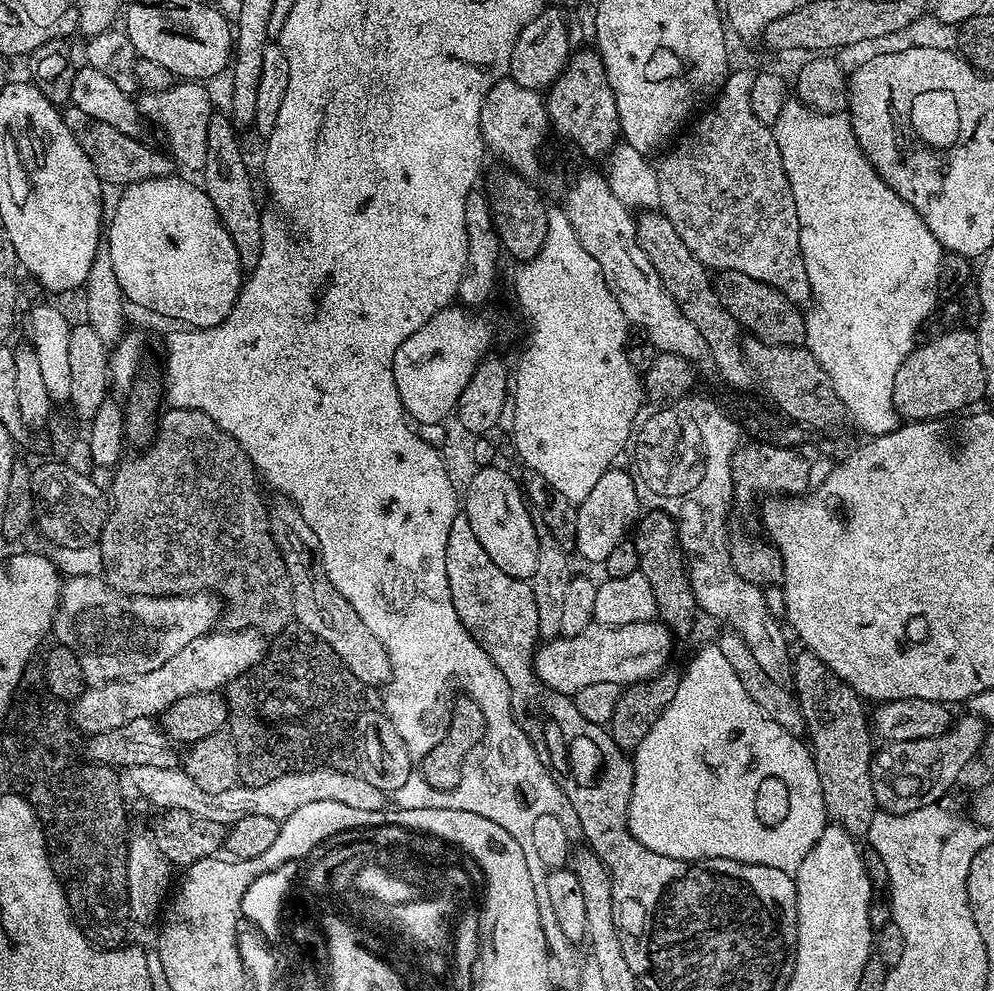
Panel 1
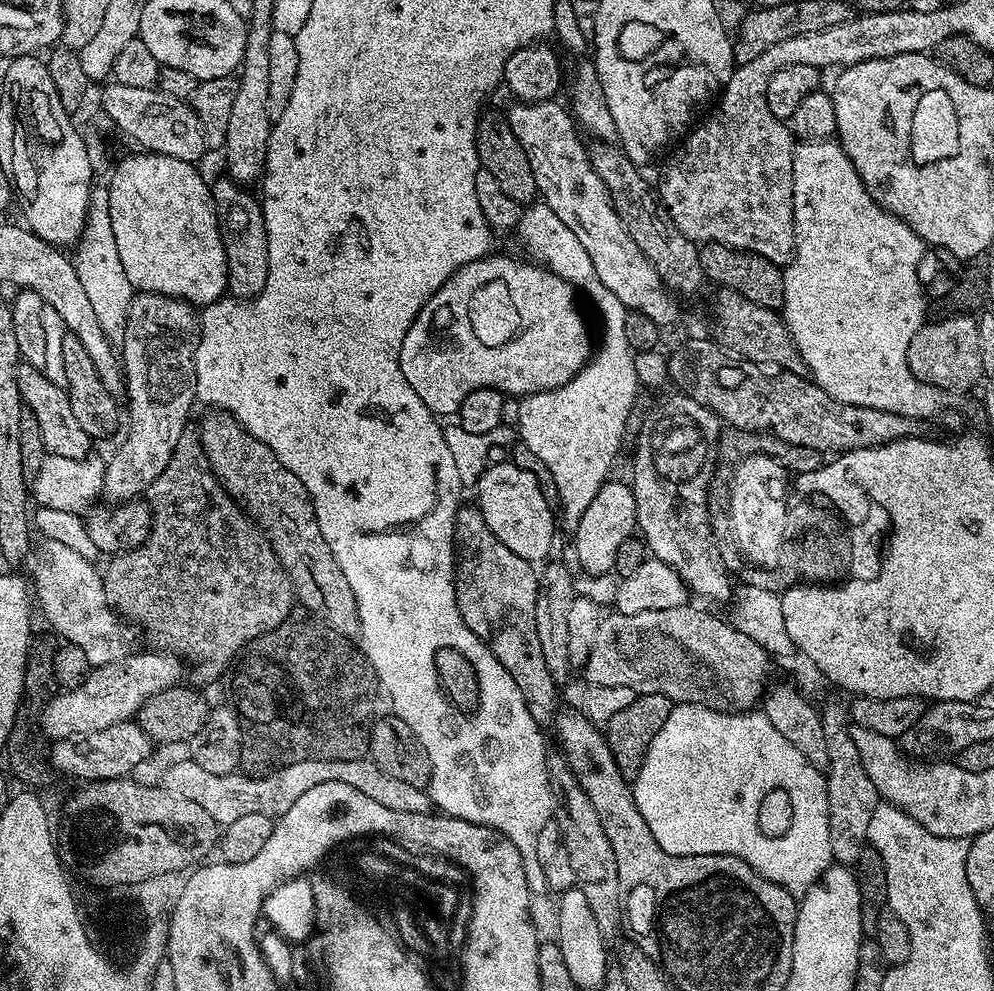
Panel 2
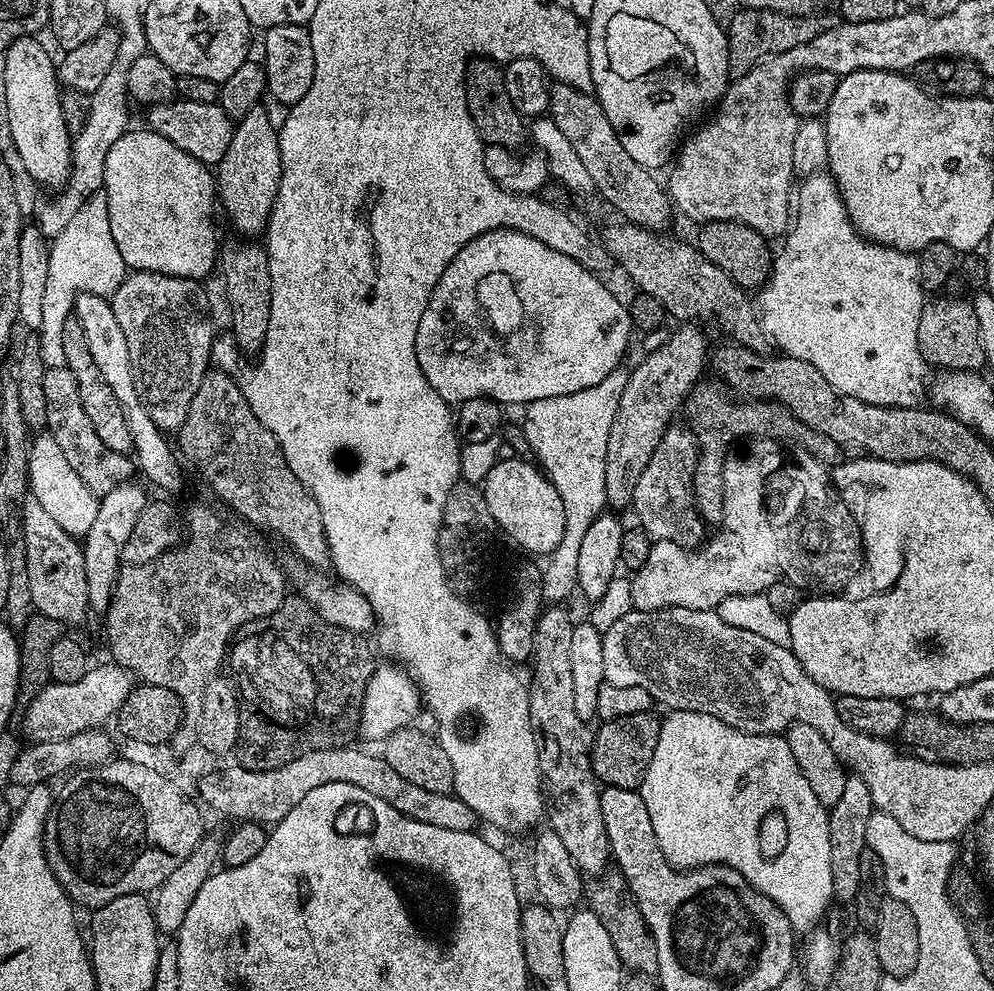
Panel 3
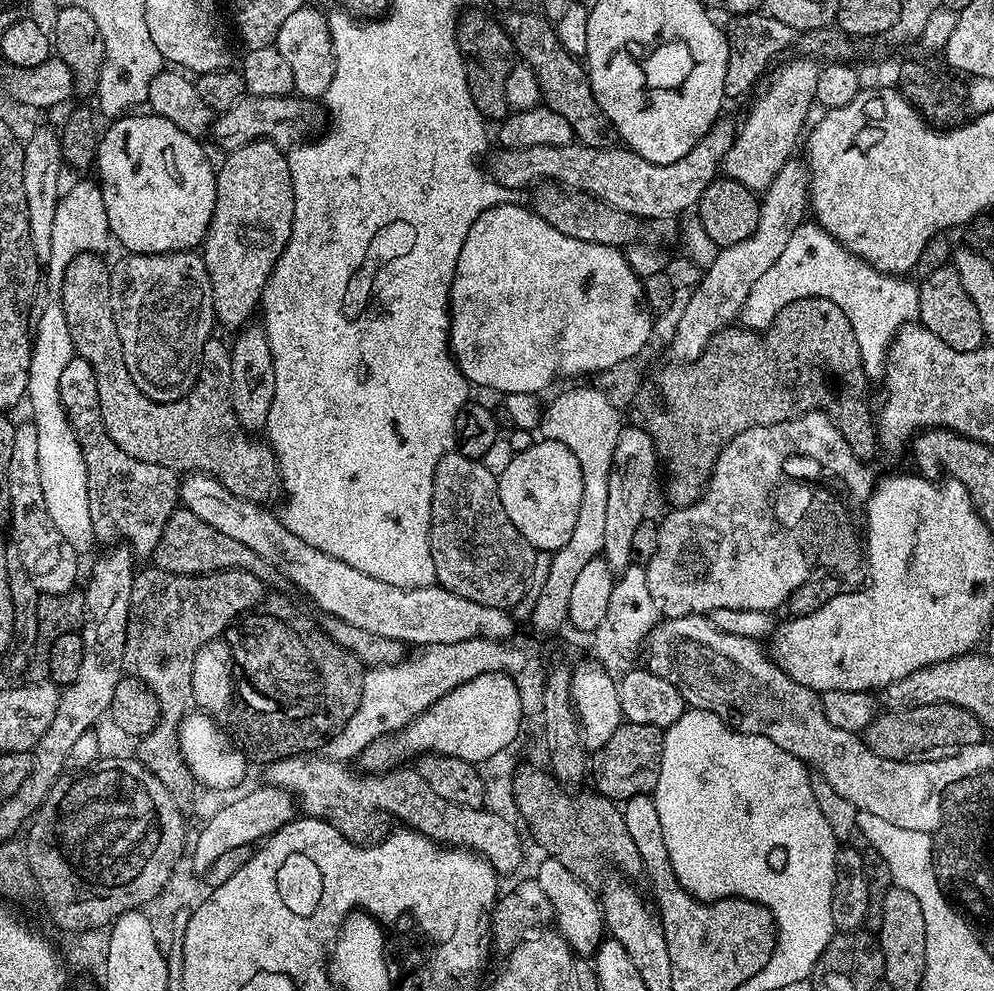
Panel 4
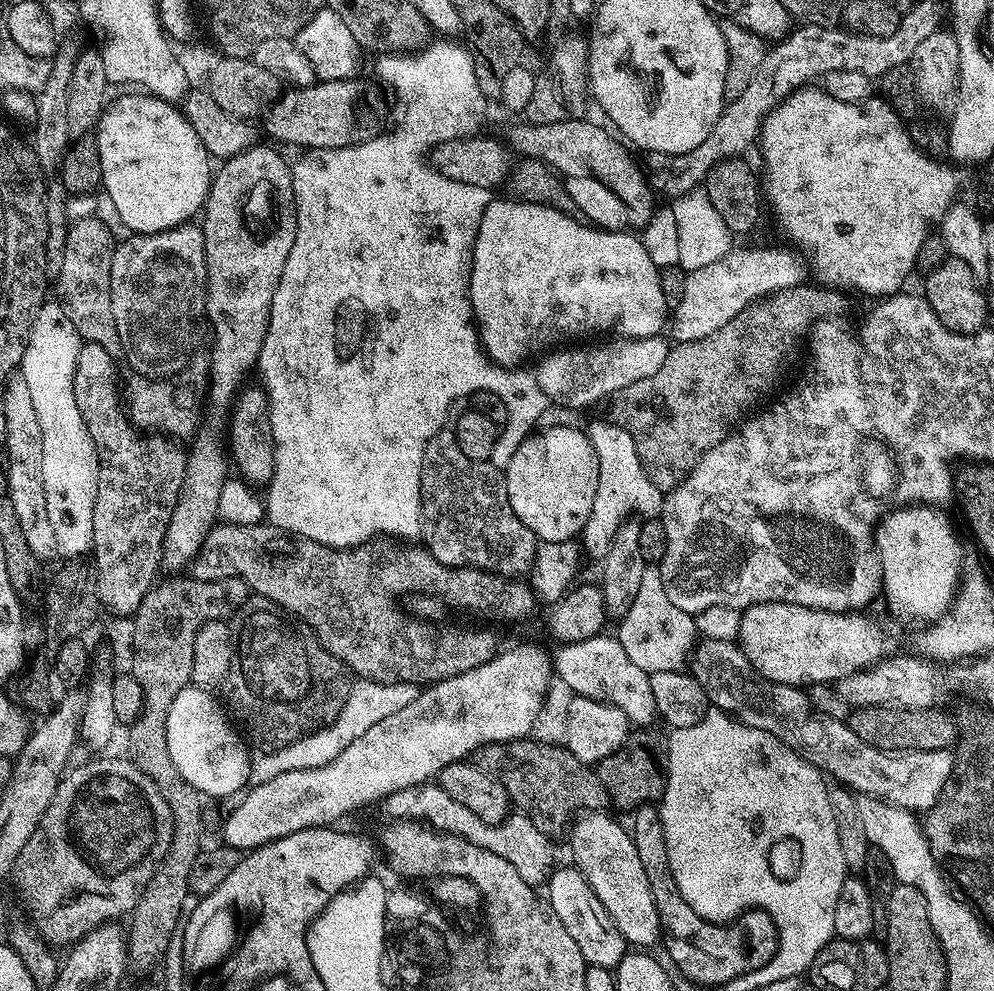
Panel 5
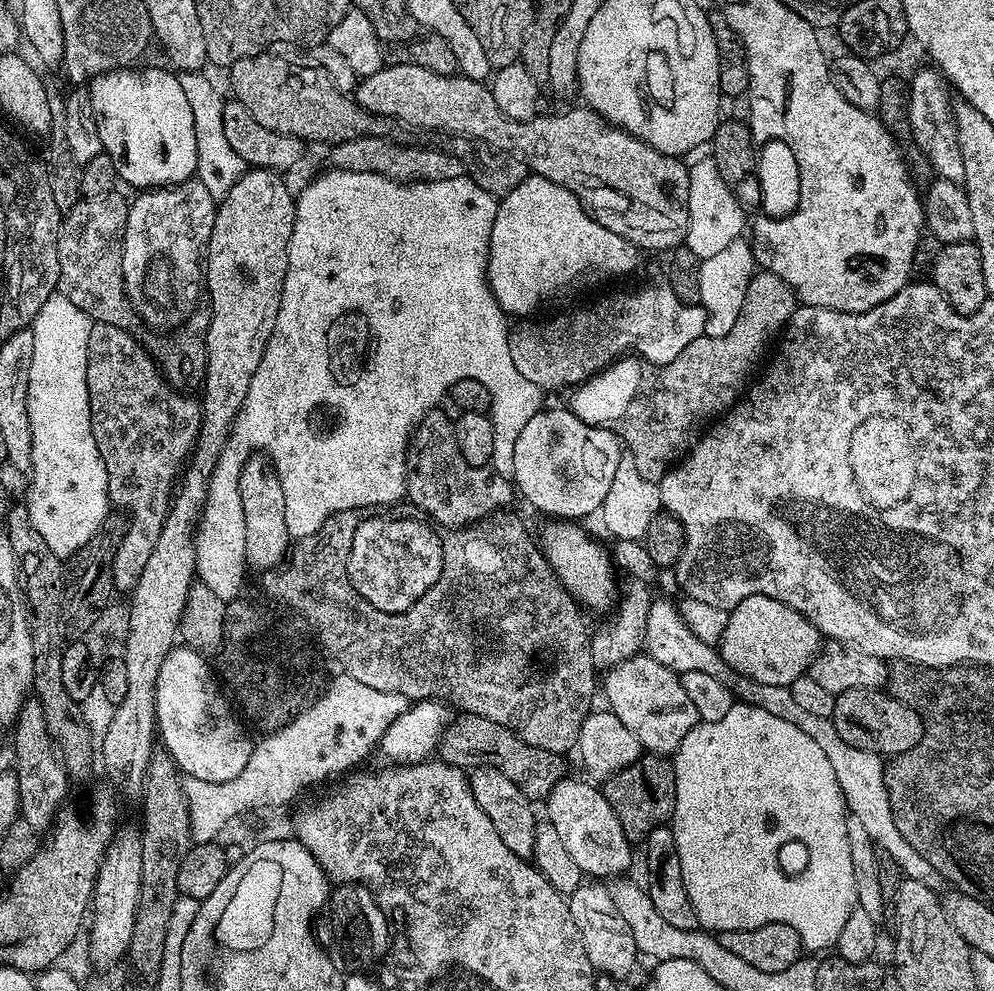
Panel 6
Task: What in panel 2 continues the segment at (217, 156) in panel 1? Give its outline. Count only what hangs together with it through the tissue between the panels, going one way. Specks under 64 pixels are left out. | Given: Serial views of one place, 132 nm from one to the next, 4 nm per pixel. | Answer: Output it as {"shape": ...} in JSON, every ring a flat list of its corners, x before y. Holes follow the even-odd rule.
{"shape":[[231,178,212,180,210,187,216,217,220,223,220,237,226,254,228,267,227,291,235,299,247,302,254,299,266,286,266,274,270,270,270,254,268,253,268,235,264,221,264,209,261,201,256,200,237,181]]}

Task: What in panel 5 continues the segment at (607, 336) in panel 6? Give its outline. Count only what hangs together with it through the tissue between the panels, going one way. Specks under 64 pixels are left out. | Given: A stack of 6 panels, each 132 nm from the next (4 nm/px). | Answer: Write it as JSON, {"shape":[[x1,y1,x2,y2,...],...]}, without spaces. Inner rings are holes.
{"shape":[[638,336,635,338,608,338,608,339,616,339,616,340,608,340,605,344,588,344,592,342,580,342,577,348,564,348,568,346,560,346,555,350,549,351,552,352,548,357,545,358,544,361,541,362,537,368,534,368,534,375,536,377,536,381,538,382,538,386,542,386,542,390,546,395,548,395,549,401,553,405,561,404,564,408,584,408,587,404,596,404,599,400,604,400,607,396,610,398,615,397,619,390,622,389,624,384,628,384,631,380,640,379,640,376,646,376,649,372,654,372,656,368,661,368,662,362,666,362,666,358,668,357,668,349,670,347,669,341,660,336]]}

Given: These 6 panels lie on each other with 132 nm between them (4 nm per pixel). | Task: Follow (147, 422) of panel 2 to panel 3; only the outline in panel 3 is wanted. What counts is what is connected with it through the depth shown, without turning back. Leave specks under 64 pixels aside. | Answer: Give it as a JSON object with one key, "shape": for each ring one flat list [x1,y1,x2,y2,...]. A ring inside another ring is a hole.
{"shape":[[132,270,124,277,116,292,113,292,110,296,114,318,118,318,118,326,122,326,122,334,126,337,126,346,130,349,130,366,134,370,134,382,136,383,140,400,146,406,146,410,150,414,152,421,156,423,157,428,165,434,175,433,182,426,182,422,186,422,188,413,185,405,188,405,189,396,192,396,192,392,195,392,196,384,201,380,200,373,209,371,209,367,204,364,206,360,205,352,208,352,208,345,214,341,214,335,212,335,212,324,208,321,207,314,204,313,208,308,208,304,204,301,204,292,200,287,202,287,202,284,199,280,171,276,170,274,158,274,157,272,137,272],[136,482,120,484,114,490,103,493,99,497,100,505,98,514,94,518,94,526,82,537,82,547,84,549,84,565,86,566,86,590,88,591,88,606,93,613,107,613,114,586,121,570,120,551,122,546,126,546,126,538,130,538,130,530,134,530,134,525,138,522,138,514,150,502,142,489]]}

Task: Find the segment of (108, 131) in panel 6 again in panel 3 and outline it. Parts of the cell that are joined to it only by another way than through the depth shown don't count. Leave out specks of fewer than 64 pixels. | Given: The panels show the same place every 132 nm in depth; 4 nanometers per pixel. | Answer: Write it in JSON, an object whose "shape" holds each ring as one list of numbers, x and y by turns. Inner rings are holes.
{"shape":[[147,126,124,132,106,154,104,196,109,202,109,221,115,245,128,270,157,272,203,281,218,264,218,239,212,211,217,211,218,197,209,165,198,162,185,152,176,151,174,142]]}

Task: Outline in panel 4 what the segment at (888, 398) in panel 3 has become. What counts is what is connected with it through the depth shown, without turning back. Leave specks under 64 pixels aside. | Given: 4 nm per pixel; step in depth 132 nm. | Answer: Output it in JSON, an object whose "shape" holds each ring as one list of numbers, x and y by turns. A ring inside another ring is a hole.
{"shape":[[805,222,794,230,794,236,778,262,754,282,756,294,756,324,753,331,768,328,783,308,802,298,826,298,834,302,850,318,854,338,858,338,860,367,869,381,876,382,888,365,888,347,899,328,915,321,920,311,920,290,904,276,891,276,860,260,846,250,826,229,815,222]]}

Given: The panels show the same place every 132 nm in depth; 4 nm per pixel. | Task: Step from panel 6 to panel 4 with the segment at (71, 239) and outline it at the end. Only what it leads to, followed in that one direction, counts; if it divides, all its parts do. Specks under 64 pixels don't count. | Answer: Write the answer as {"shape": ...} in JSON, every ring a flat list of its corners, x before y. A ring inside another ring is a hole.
{"shape":[[91,252,76,256,66,266,64,277,58,285,60,297,58,303,66,314,66,326,70,330,70,338,75,355,86,358,94,370,94,378,98,382,98,406,102,414,102,426,106,426,106,434,130,458,138,458,142,462,150,462,158,466,166,466,173,470,199,470,214,477,230,494,238,494,238,498,246,498,255,504,267,505,282,492,280,482,280,463,276,461,276,453,267,442,259,444,253,433,245,432,234,414,234,406,230,402,230,358,231,351,223,352,223,359,212,360,212,368,204,369,204,380,198,380,192,385,188,395,174,402,156,404,146,394,140,396,142,390,130,378,130,370,126,370,126,358,122,354,122,342,118,338,118,330,114,322,114,314,110,306,110,271,109,265,104,265,103,255]]}

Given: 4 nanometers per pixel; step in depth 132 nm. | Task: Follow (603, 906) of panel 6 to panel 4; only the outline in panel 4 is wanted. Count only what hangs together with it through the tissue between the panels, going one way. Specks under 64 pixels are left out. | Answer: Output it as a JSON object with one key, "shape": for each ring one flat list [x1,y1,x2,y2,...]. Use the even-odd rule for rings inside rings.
{"shape":[[544,858,540,869,534,872,534,879,538,882,538,886,542,886,542,894,550,898,555,931,563,936,577,957,595,957,606,936,604,910,597,893,587,888,578,878,574,878,574,874,570,874,570,870,562,866,562,862,551,858]]}

